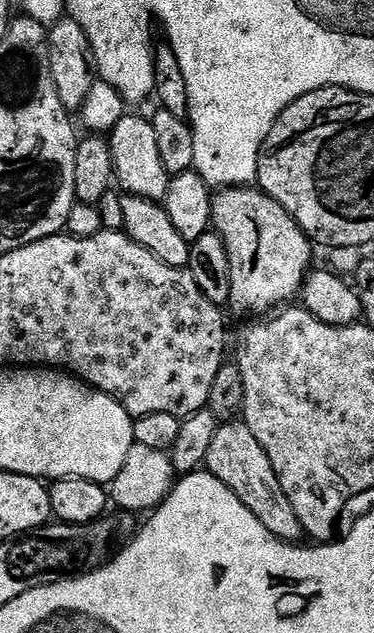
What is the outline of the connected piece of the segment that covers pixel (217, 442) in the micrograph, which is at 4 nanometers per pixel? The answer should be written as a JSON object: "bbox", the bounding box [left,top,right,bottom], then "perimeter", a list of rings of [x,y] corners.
{"bbox":[205,423,304,543],"perimeter":[[[220,423],[205,467],[213,477],[217,477],[217,481],[229,485],[229,489],[237,493],[245,509],[249,509],[249,513],[253,513],[253,517],[257,517],[257,521],[261,521],[261,525],[269,529],[269,533],[273,533],[278,539],[284,539],[286,543],[299,543],[304,538],[301,521],[297,521],[297,513],[293,505],[289,505],[289,497],[285,497],[281,481],[277,481],[277,473],[273,473],[273,465],[269,457],[265,457],[265,449],[261,449],[257,437],[249,433],[246,423]]]}

